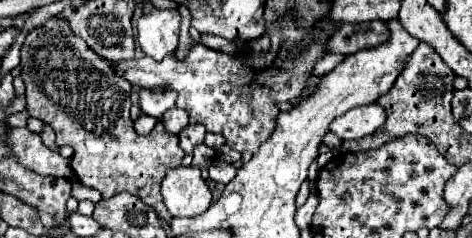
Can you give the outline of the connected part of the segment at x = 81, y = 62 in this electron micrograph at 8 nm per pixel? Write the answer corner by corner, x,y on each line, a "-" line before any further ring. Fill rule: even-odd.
60,16
48,18
42,26
32,28
22,44
22,62
20,62
20,78
26,84
26,110
30,116
40,118
42,122
50,124
56,132
56,146
72,146
74,156
70,160
72,170
76,172
78,180
88,186
96,188
102,198
110,198
118,192
130,192
144,200
148,206
152,206
158,216
166,222
166,218
172,218
164,206
162,194
160,194
160,182
166,176
168,170
178,168
184,158
184,150
178,144
178,136
168,134
158,120
150,134
140,136
134,130
132,118
130,118
130,92
132,84
118,76
110,60
100,58
86,42
72,32
68,22

